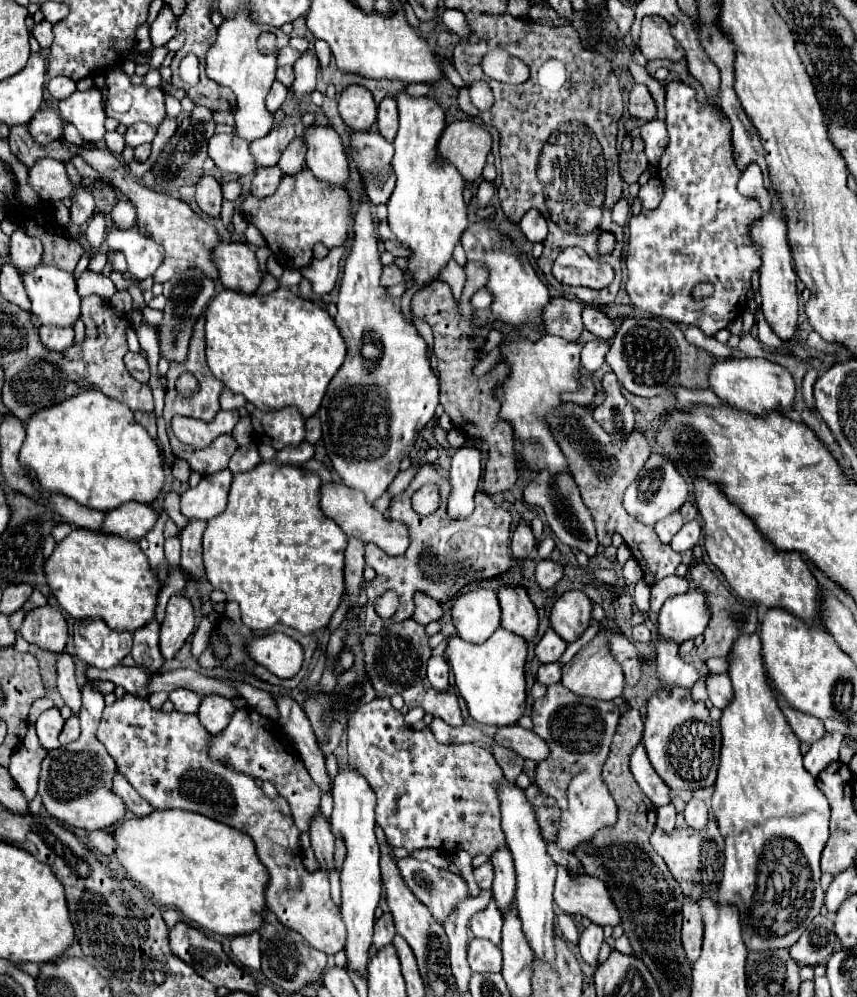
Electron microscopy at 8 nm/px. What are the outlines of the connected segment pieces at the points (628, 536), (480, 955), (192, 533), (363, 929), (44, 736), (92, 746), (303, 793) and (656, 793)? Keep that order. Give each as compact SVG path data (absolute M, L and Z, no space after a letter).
M567 403L561 411L557 411L551 419L551 431L557 437L557 443L561 445L571 473L575 477L575 483L579 485L581 497L587 505L587 509L593 515L595 527L597 527L597 539L604 547L611 545L611 537L618 533L625 539L627 547L631 549L633 557L639 561L643 569L643 579L647 585L655 585L661 581L661 577L669 577L675 573L675 569L681 563L681 555L675 553L669 545L663 545L659 537L655 535L653 527L647 527L633 519L623 507L625 489L637 479L639 471L643 469L645 461L649 459L649 445L645 437L639 431L633 431L631 437L615 445L611 443L611 437L601 429L601 425L583 411L583 405L579 403Z
M473 939L467 947L471 971L499 971L501 969L501 949L485 939Z
M189 521L181 531L181 567L193 573L199 581L207 581L203 559L201 559L201 539L205 531L205 521Z
M347 767L337 773L333 783L332 797L335 801L331 814L331 831L337 839L343 839L347 845L347 859L339 870L328 870L330 894L336 905L341 904L343 921L347 925L347 959L351 967L359 973L367 973L367 951L373 937L373 913L381 899L381 869L379 869L379 843L375 837L375 795L361 773L353 767Z
M57 707L47 709L45 713L39 715L35 727L37 727L39 741L41 741L41 745L43 745L45 749L57 749L57 747L59 747L57 737L59 737L59 733L61 733L61 729L63 729L63 723L65 723L65 721L63 721L63 717L61 717L61 713L59 713Z
M91 683L83 689L83 707L79 711L81 735L77 741L51 751L41 765L39 775L39 795L51 817L65 823L67 827L77 827L85 831L107 829L119 823L125 815L123 801L111 791L111 777L115 771L115 761L109 757L95 731L103 713L103 695L91 689Z
M249 709L235 711L229 725L221 733L211 735L207 753L213 761L221 761L225 767L235 769L237 773L249 775L259 781L271 781L279 791L279 795L285 797L287 803L291 805L295 825L301 831L309 829L309 821L319 809L321 791L309 777L303 761L297 757L297 753L289 745L289 739L275 721L259 715L257 711L249 711Z
M643 741L637 743L637 747L633 749L631 757L629 757L629 765L631 765L631 773L637 779L639 787L643 789L643 793L651 799L651 803L655 807L667 805L669 799L669 787L661 781L661 777L655 773L655 769L649 763L649 757L645 753L645 745Z

